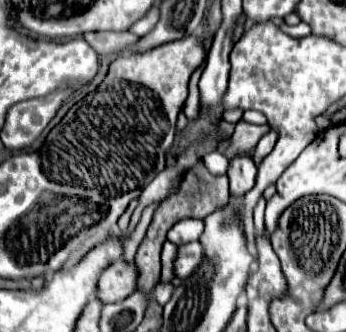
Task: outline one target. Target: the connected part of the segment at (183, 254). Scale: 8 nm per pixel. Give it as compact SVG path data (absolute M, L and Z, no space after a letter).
M198 242L178 246L178 254L174 258L174 276L188 278L194 272L194 268L202 262L202 256L204 256L204 252Z

